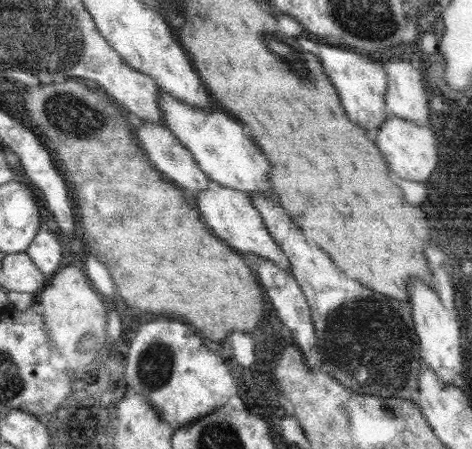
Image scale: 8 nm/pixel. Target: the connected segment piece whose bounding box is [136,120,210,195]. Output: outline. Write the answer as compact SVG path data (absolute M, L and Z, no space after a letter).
M142 121L143 124L136 129L138 139L157 170L165 172L169 179L190 195L207 190L210 181L197 168L175 133L165 123Z

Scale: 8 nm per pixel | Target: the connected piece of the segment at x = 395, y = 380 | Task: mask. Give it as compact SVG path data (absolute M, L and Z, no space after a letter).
M251 194L248 198L255 210L259 211L269 236L289 261L290 274L295 279L308 305L316 350L321 354L321 363L317 370L329 374L341 386L357 394L381 396L381 398L401 398L414 402L417 398L417 374L425 364L417 354L417 335L413 331L413 319L411 319L409 305L377 294L361 286L356 280L345 276L329 258L329 255L321 252L315 244L311 244L311 241L305 238L300 228L297 228L297 225L288 218L285 209L273 198L263 196L263 194Z

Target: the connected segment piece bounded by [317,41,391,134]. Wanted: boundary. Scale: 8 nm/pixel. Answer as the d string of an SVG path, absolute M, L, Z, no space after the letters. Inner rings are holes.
M318 41L317 50L319 52L317 58L321 63L321 68L329 77L333 88L337 90L347 118L353 120L353 124L365 128L367 132L372 134L383 124L383 120L391 115L385 109L385 99L383 99L385 88L387 88L387 77L383 72L381 59L375 55L337 48Z

